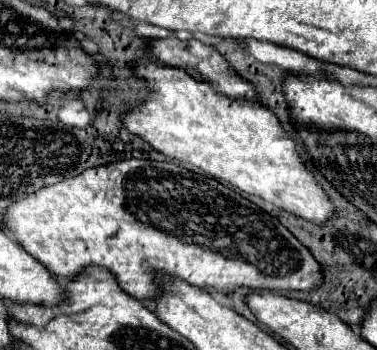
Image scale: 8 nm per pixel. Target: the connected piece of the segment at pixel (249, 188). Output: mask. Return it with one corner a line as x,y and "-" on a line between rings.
142,62
134,72
138,78
146,78
146,82
154,86
154,92
142,106
122,116
122,120
130,132
150,142
154,150
162,152
168,158
194,164
202,168
208,176
220,182
228,182
252,196
264,198
266,202
272,202
278,208
294,216
300,216
308,222
314,222
318,226
336,216
336,206
332,204
330,196
318,184
314,172
306,168
306,160
302,158
302,154
296,152
294,140
284,132
280,120
272,110
258,104
250,104
246,100
230,100
222,94
216,94
214,90
210,90
206,82
198,82
178,68

